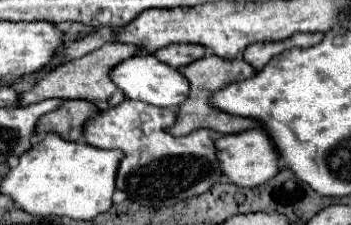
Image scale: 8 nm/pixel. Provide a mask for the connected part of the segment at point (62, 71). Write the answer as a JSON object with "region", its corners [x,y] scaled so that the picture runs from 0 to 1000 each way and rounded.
{"region":[[[299,191],[282,218],[236,244],[231,262],[214,262],[214,271],[197,271],[197,280],[179,280],[179,289],[145,307],[94,396],[60,413],[48,467],[54,476],[60,467],[88,467],[88,458],[123,449],[123,440],[145,440],[145,431],[162,431],[162,440],[242,440],[242,449],[265,458],[282,493],[299,493],[322,467],[339,467],[356,440],[356,422],[345,422],[345,404],[322,369],[311,369],[311,316],[333,280],[379,253],[385,227],[390,227],[390,209],[379,209],[379,200]]]}

